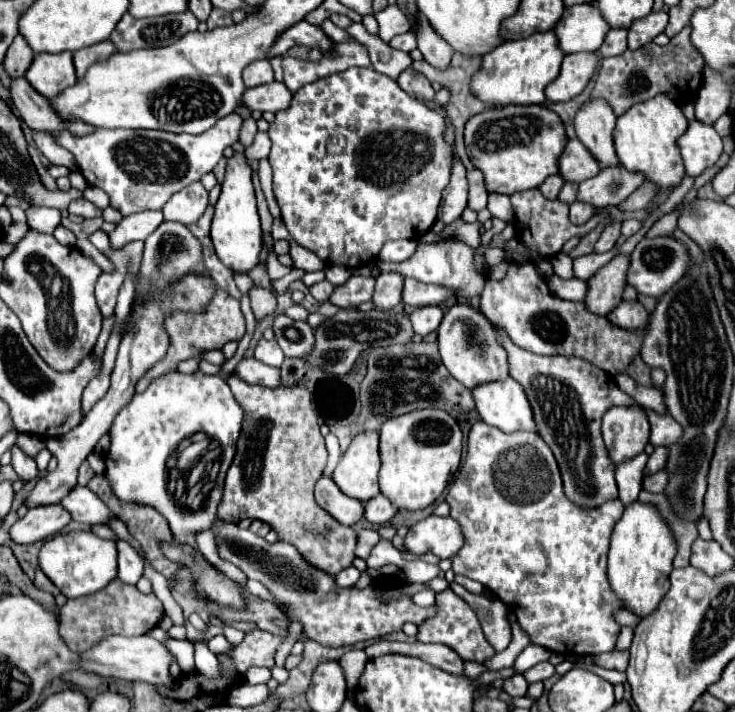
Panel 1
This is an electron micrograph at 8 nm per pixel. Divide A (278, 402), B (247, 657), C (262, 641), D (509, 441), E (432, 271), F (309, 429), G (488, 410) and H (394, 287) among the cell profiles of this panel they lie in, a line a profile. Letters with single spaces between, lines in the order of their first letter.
A F
B C
D
E
G
H

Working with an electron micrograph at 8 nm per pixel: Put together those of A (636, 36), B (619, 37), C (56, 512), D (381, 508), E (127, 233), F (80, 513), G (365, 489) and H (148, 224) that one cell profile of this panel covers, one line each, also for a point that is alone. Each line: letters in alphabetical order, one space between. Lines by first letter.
A
B
C
D
E H
F
G

